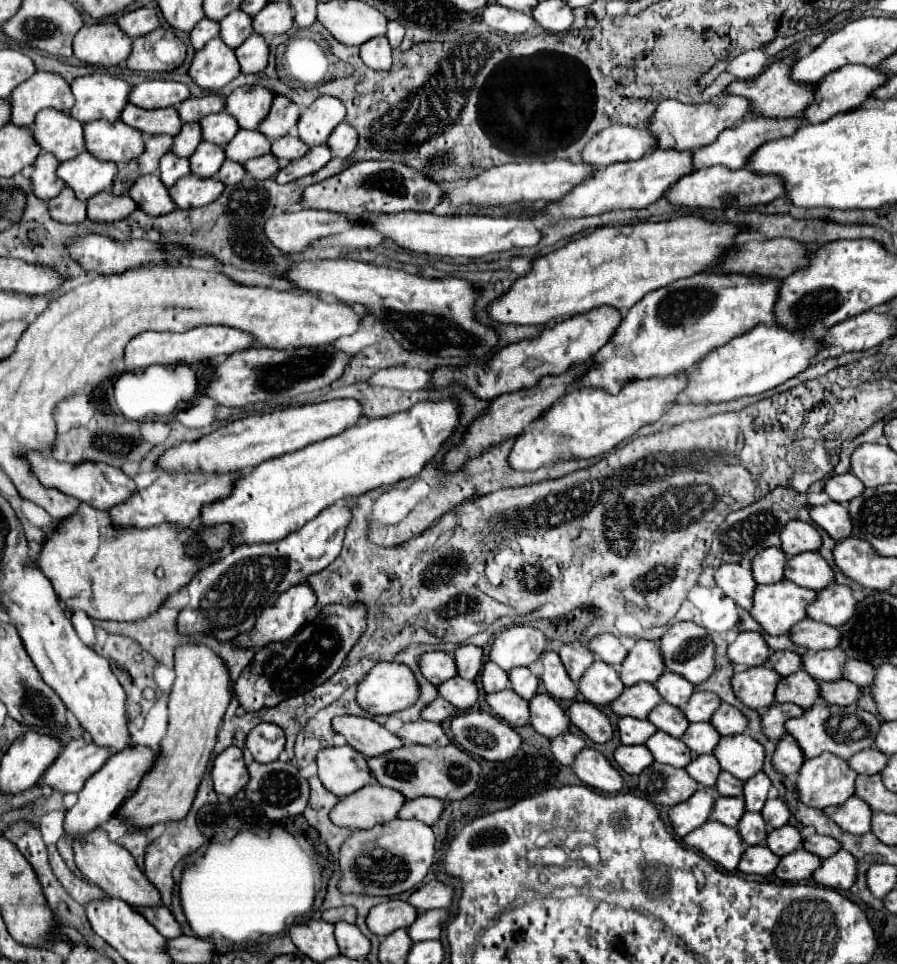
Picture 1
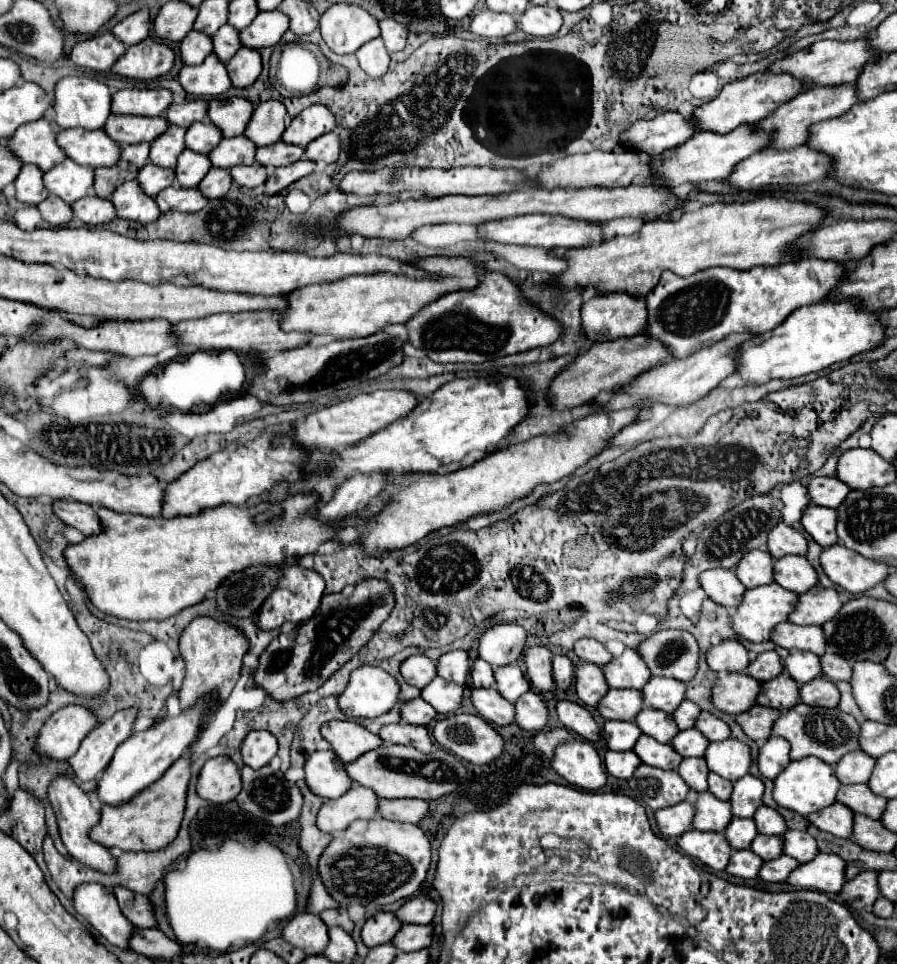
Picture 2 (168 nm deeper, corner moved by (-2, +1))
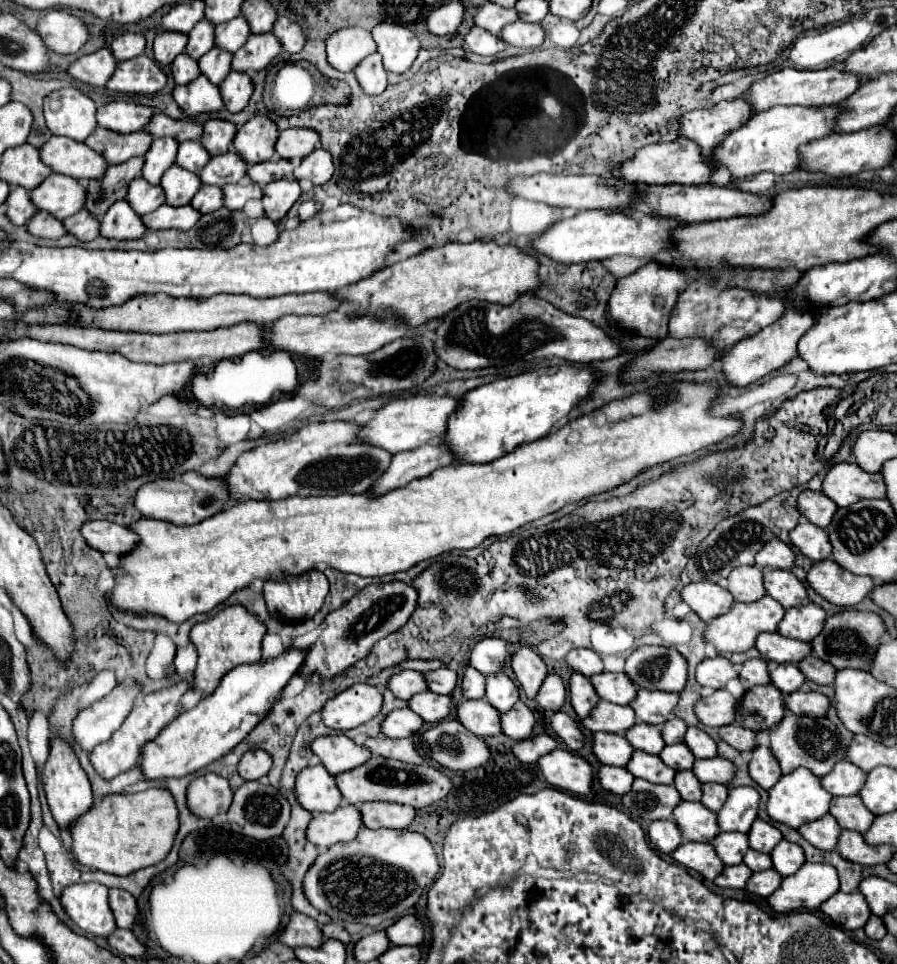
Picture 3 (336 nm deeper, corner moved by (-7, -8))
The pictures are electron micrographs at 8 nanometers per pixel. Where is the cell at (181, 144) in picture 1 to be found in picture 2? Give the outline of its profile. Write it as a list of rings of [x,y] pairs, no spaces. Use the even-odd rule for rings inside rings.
[[[170,125],[166,133],[156,137],[150,143],[150,163],[172,169],[176,165],[176,157],[184,151],[184,133],[186,129]]]

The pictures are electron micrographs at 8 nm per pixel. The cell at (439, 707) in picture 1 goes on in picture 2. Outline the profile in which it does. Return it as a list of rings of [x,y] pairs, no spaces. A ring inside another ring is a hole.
[[[412,699],[404,701],[400,707],[400,721],[408,725],[428,725],[436,717],[436,711],[432,705],[424,703],[424,699]]]

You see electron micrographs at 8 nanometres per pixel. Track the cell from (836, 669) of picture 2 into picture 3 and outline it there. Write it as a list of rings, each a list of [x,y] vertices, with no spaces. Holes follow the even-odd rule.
[[[817,656],[805,658],[805,662],[799,662],[799,666],[801,666],[803,674],[809,680],[817,682],[817,684],[833,684],[835,682],[837,670],[833,666],[829,666],[829,662],[825,662],[825,660],[817,658]]]

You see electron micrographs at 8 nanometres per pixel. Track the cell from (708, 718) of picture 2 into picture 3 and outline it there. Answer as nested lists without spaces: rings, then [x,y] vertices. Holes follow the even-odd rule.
[[[689,728],[685,734],[685,744],[697,758],[713,758],[717,756],[717,742],[703,732],[701,728]]]

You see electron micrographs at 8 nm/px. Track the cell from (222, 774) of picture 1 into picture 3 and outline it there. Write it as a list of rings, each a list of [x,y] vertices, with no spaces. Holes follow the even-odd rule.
[[[203,774],[197,776],[187,788],[189,810],[201,818],[213,818],[217,814],[225,814],[231,806],[233,792],[229,782],[219,774]]]

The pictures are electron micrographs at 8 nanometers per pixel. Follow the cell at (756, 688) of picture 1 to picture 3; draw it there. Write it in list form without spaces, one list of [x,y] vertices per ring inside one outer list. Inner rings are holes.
[[[725,688],[713,692],[707,698],[701,698],[701,702],[697,702],[697,706],[695,706],[697,718],[705,726],[715,726],[715,728],[733,724],[735,708],[737,708],[737,698],[733,698]]]

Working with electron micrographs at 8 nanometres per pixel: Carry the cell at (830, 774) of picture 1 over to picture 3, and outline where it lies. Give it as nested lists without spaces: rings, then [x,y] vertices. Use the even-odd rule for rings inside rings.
[[[797,768],[791,774],[785,774],[779,778],[779,782],[769,790],[769,802],[767,802],[767,814],[781,824],[787,824],[791,828],[799,828],[805,822],[813,822],[823,818],[829,812],[831,794],[821,786],[821,778],[815,776],[809,768]]]

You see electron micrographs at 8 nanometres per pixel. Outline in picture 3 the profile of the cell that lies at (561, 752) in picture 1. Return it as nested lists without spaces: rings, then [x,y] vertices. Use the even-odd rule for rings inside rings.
[[[541,734],[541,736],[533,736],[533,738],[527,738],[527,740],[521,740],[513,746],[513,754],[517,754],[517,758],[521,762],[537,762],[541,756],[549,754],[551,750],[555,750],[559,744],[555,738],[547,736],[547,734]]]

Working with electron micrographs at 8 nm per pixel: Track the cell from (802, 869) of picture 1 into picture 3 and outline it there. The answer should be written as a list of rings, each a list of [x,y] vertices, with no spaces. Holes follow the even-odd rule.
[[[769,868],[765,872],[755,872],[751,876],[751,882],[747,882],[747,890],[763,898],[769,898],[781,886],[781,882],[783,882],[783,876],[775,868]]]

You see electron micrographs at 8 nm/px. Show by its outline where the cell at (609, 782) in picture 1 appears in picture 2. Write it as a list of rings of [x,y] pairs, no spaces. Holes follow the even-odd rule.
[[[566,741],[554,749],[552,769],[570,785],[596,791],[606,785],[606,771],[596,749],[588,741]]]

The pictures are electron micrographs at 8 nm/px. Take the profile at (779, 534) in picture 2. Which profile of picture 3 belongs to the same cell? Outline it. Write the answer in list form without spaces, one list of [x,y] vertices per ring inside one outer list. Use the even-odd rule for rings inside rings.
[[[779,538],[769,540],[761,552],[755,558],[755,564],[759,568],[779,568],[779,570],[791,570],[795,566],[795,552],[791,544],[785,544]]]

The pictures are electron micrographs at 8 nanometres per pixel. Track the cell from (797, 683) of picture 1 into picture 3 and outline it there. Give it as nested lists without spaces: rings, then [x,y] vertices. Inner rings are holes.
[[[773,684],[745,692],[737,706],[737,724],[749,730],[769,730],[785,716],[785,696]]]

